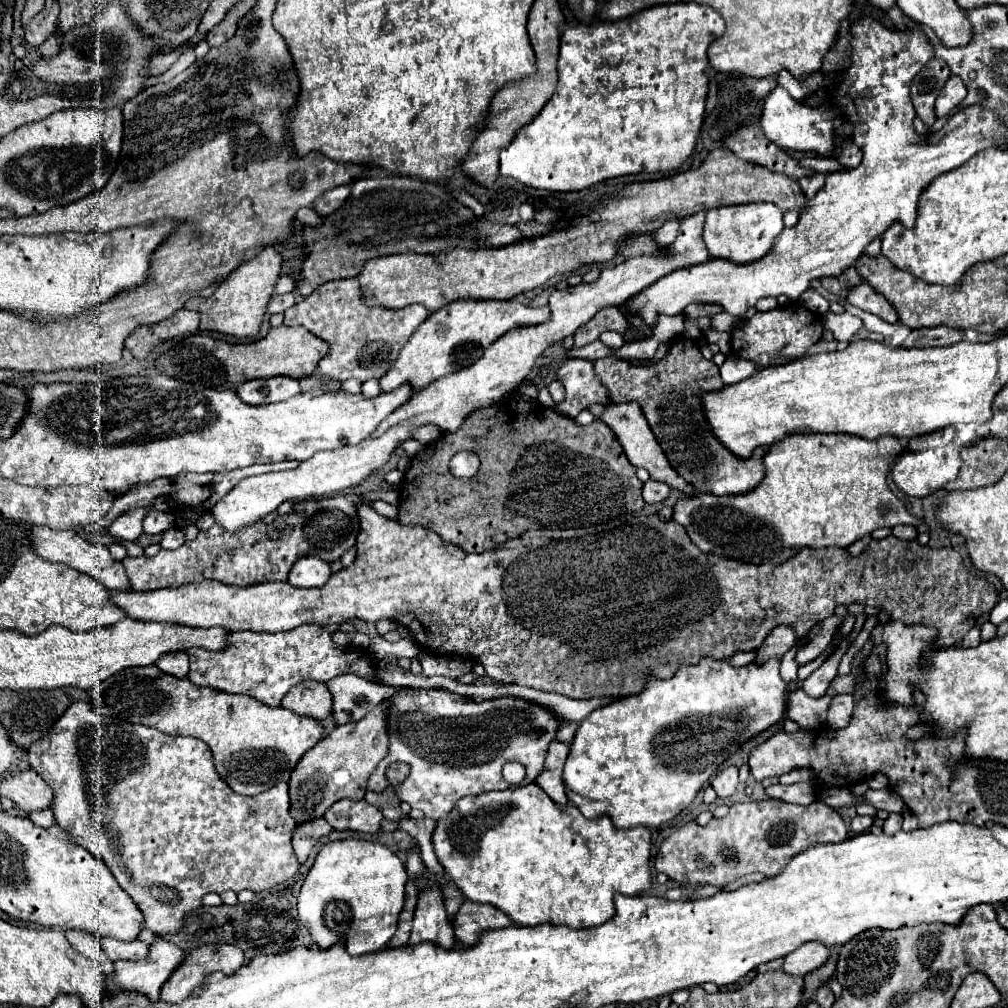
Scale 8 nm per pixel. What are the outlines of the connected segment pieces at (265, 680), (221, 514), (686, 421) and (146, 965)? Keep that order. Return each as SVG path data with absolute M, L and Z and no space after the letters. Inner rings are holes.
M306 624L298 626L290 632L228 632L228 644L224 650L214 652L206 648L190 648L190 672L188 678L198 686L216 688L230 694L246 694L252 696L266 706L280 706L284 694L304 682L318 680L328 682L330 678L346 672L354 672L356 676L376 680L372 676L372 668L376 658L368 650L356 648L338 648L334 646L330 632L322 630L322 626Z
M706 212L692 214L682 220L678 238L674 244L670 244L668 256L638 256L630 258L616 268L602 270L600 278L594 284L578 284L568 286L566 290L554 290L550 296L550 310L552 318L538 326L514 326L509 330L490 350L474 362L474 366L466 366L466 370L458 370L458 374L450 374L446 378L440 378L432 386L426 386L426 390L420 390L414 394L406 404L402 404L398 410L394 410L376 430L366 438L360 446L346 446L330 452L318 452L310 460L300 462L296 470L286 472L272 472L272 474L260 474L252 478L240 480L224 498L220 498L210 514L214 516L214 522L222 526L228 532L238 532L246 526L252 526L260 522L264 516L274 512L282 502L286 500L304 500L312 496L326 496L332 492L340 492L350 486L358 486L362 480L368 478L370 472L382 468L388 462L388 456L394 452L394 448L410 438L412 426L422 424L436 424L440 430L458 430L458 426L464 422L464 418L476 410L490 406L504 398L508 392L516 390L522 380L532 370L532 360L538 358L552 342L564 340L566 336L572 336L580 326L584 326L602 306L618 306L626 302L626 298L632 298L634 294L646 290L650 282L660 280L662 276L670 274L670 270L694 266L706 262L708 250L702 242L702 226L704 226Z
M676 336L676 342L670 344L666 356L648 368L632 366L630 362L618 358L602 358L594 362L594 370L602 386L608 390L612 402L636 400L640 404L650 430L654 432L656 440L660 440L658 444L662 446L668 462L696 490L718 496L742 494L752 490L764 478L763 448L756 448L748 460L738 458L724 448L706 422L700 396L722 390L724 382L718 366L702 356L696 340Z
M156 940L150 944L148 956L136 962L116 960L112 982L118 984L120 990L142 990L148 998L160 998L160 986L174 972L174 968L182 962L184 952L170 944Z

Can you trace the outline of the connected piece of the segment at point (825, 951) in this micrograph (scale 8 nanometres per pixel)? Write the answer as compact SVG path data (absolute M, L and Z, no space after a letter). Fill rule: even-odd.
M810 942L802 944L798 950L790 952L784 958L782 970L792 976L804 976L816 968L820 968L830 956L830 948L824 946L822 942Z

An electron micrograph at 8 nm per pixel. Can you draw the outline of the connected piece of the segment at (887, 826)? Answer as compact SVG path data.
M890 814L890 816L884 820L882 830L884 830L886 834L894 834L894 832L900 830L900 826L902 826L902 814Z

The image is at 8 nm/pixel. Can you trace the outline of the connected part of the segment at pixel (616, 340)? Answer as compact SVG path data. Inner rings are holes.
M602 332L598 336L598 340L604 342L606 346L610 346L610 348L620 348L624 344L624 340L622 340L622 336L618 332Z

